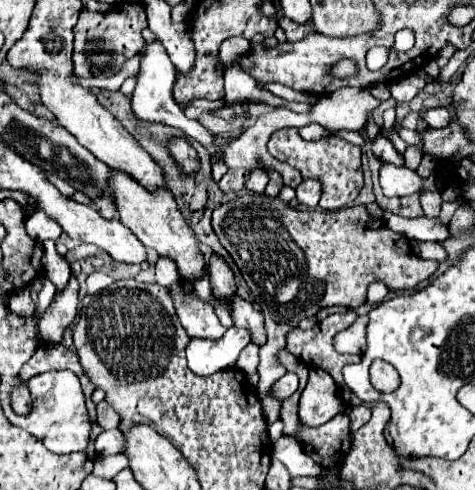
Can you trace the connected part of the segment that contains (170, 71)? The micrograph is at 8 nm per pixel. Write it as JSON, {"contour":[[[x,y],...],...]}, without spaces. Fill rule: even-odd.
{"contour":[[[155,39],[153,43],[145,45],[145,49],[141,51],[141,69],[139,69],[139,75],[137,75],[137,85],[131,93],[131,111],[133,115],[139,119],[139,121],[145,121],[145,123],[163,123],[163,125],[171,125],[171,127],[177,127],[177,129],[183,129],[191,139],[199,141],[201,145],[215,145],[215,137],[195,119],[187,119],[181,105],[177,105],[173,101],[173,83],[177,79],[177,67],[171,63],[169,59],[169,53],[167,49],[161,45],[159,39]]]}

